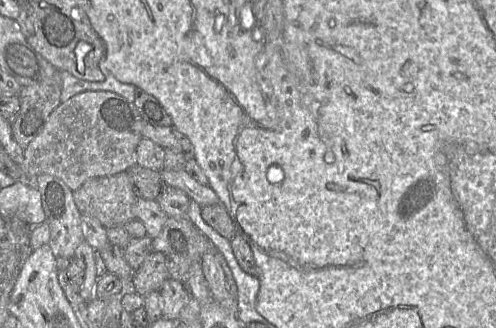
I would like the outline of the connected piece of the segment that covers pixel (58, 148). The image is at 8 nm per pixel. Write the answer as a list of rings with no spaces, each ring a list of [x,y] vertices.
[[[85,91],[60,103],[50,114],[42,131],[24,148],[23,170],[26,178],[41,174],[55,176],[72,191],[95,177],[112,176],[138,164],[137,146],[143,138],[142,119],[134,103],[111,91]]]

